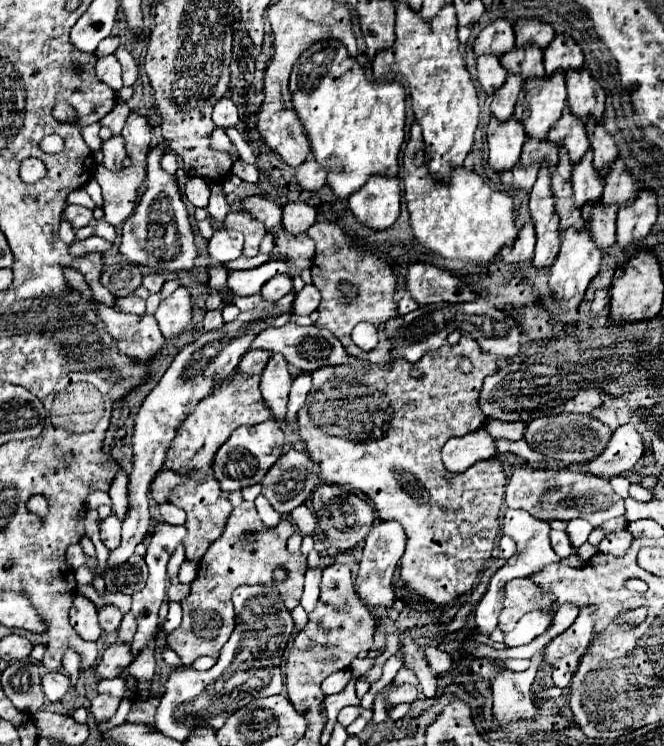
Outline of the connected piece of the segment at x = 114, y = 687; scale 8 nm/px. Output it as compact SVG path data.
M110 678L110 680L100 680L100 684L98 684L98 692L100 694L112 694L112 696L124 696L124 690L126 690L126 686L124 686L124 678Z

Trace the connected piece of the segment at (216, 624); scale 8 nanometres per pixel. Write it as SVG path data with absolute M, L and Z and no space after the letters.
M242 502L238 508L234 508L224 534L208 548L200 560L200 570L192 582L190 596L182 600L182 624L168 636L168 646L180 656L186 666L194 664L194 660L200 656L218 658L222 646L234 630L234 608L230 598L240 584L270 584L274 570L284 568L288 574L280 586L280 594L284 594L284 603L289 611L299 605L307 565L306 556L302 552L286 550L286 540L294 530L296 528L286 520L282 520L274 530L264 528L254 502Z

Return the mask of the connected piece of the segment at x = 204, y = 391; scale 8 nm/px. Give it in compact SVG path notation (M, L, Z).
M296 292L286 294L278 302L266 302L262 300L254 310L240 312L238 318L232 322L224 322L220 330L204 332L196 342L184 346L162 380L156 384L156 388L150 392L150 396L144 400L138 416L136 416L136 426L134 426L134 436L132 436L132 450L134 450L134 470L130 474L130 510L128 510L128 520L122 521L122 542L116 550L110 552L108 558L108 568L118 566L126 562L132 554L134 548L144 542L148 534L152 534L154 528L154 518L150 514L150 504L148 504L148 488L152 480L156 478L158 470L164 464L164 454L166 448L170 446L180 422L192 412L192 406L200 402L200 398L208 396L208 390L212 390L212 382L216 378L224 378L224 374L232 374L236 370L240 358L250 350L252 340L266 328L270 326L284 326L290 322L290 316L294 312L294 298Z

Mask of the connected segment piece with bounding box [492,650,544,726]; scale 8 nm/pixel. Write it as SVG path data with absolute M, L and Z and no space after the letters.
M540 650L532 658L532 668L526 672L512 672L512 670L502 670L496 680L492 682L492 714L498 724L510 724L518 720L528 720L536 716L536 706L532 702L530 686L534 684L536 670L540 662L544 660L544 650Z

